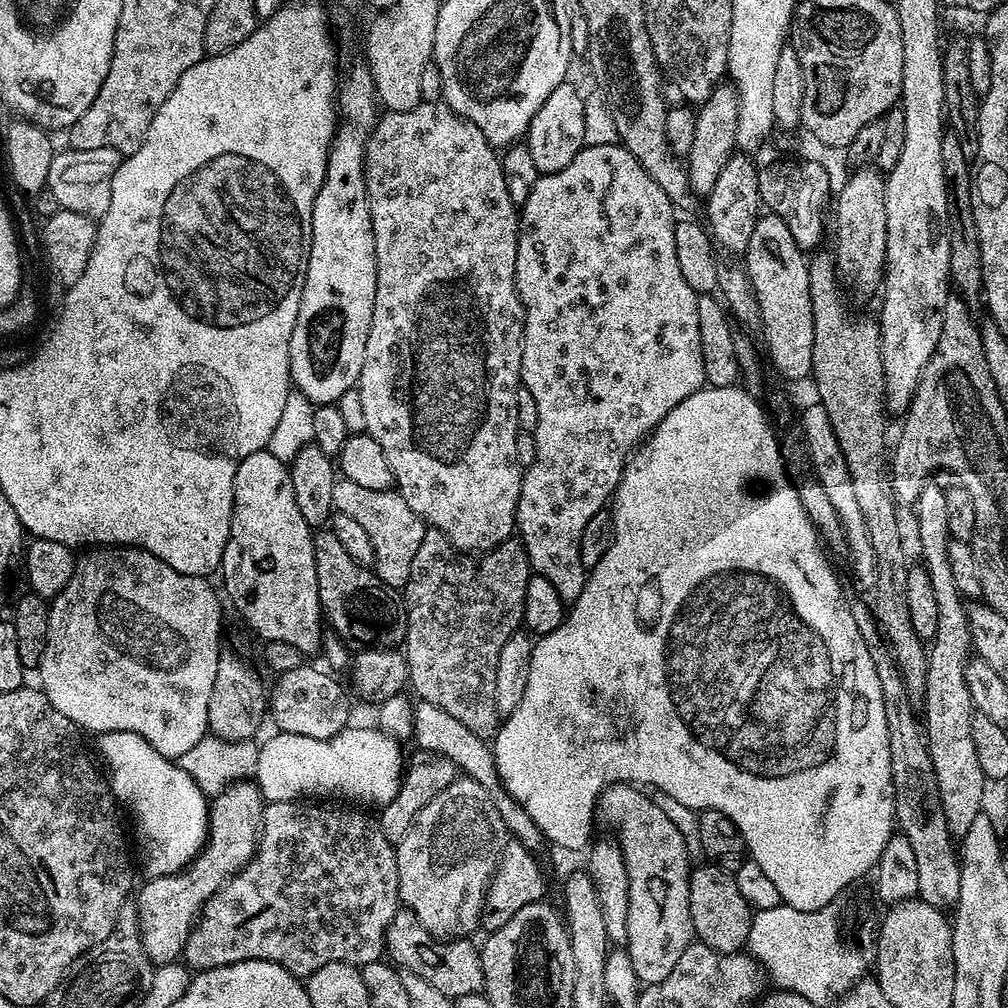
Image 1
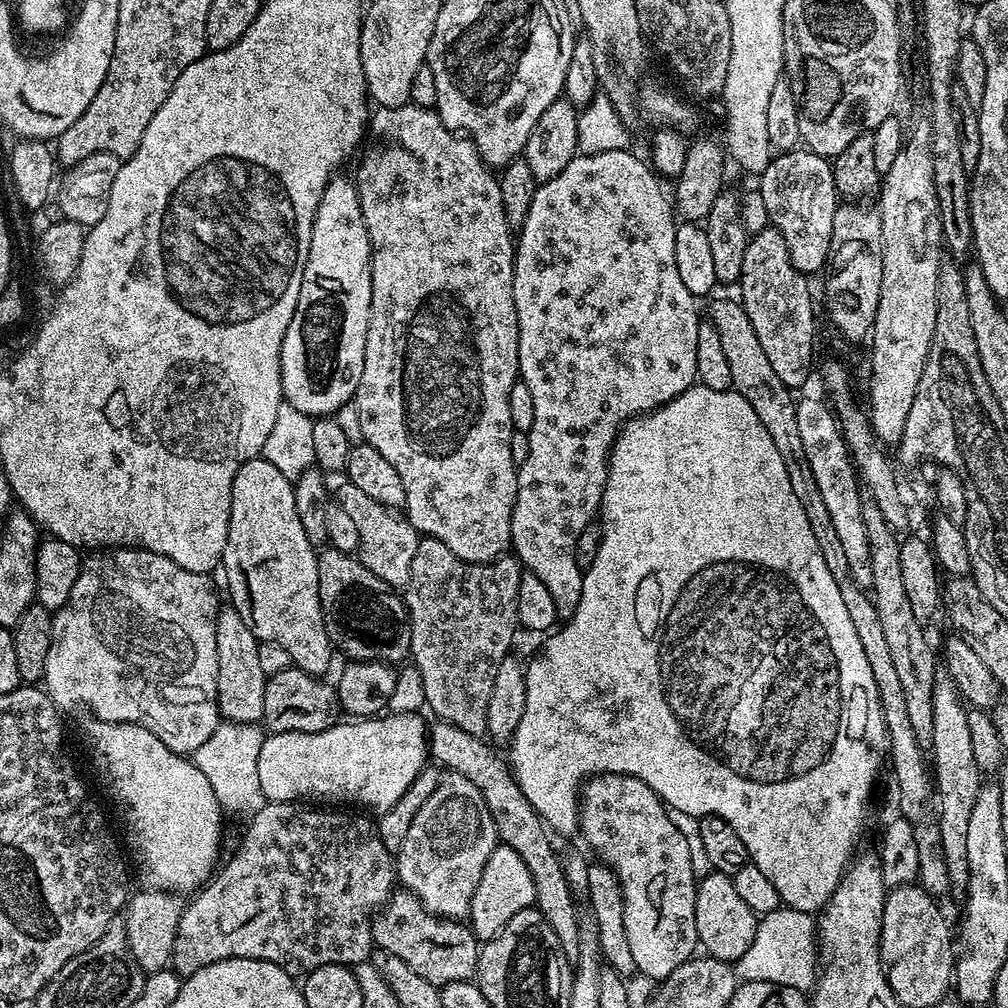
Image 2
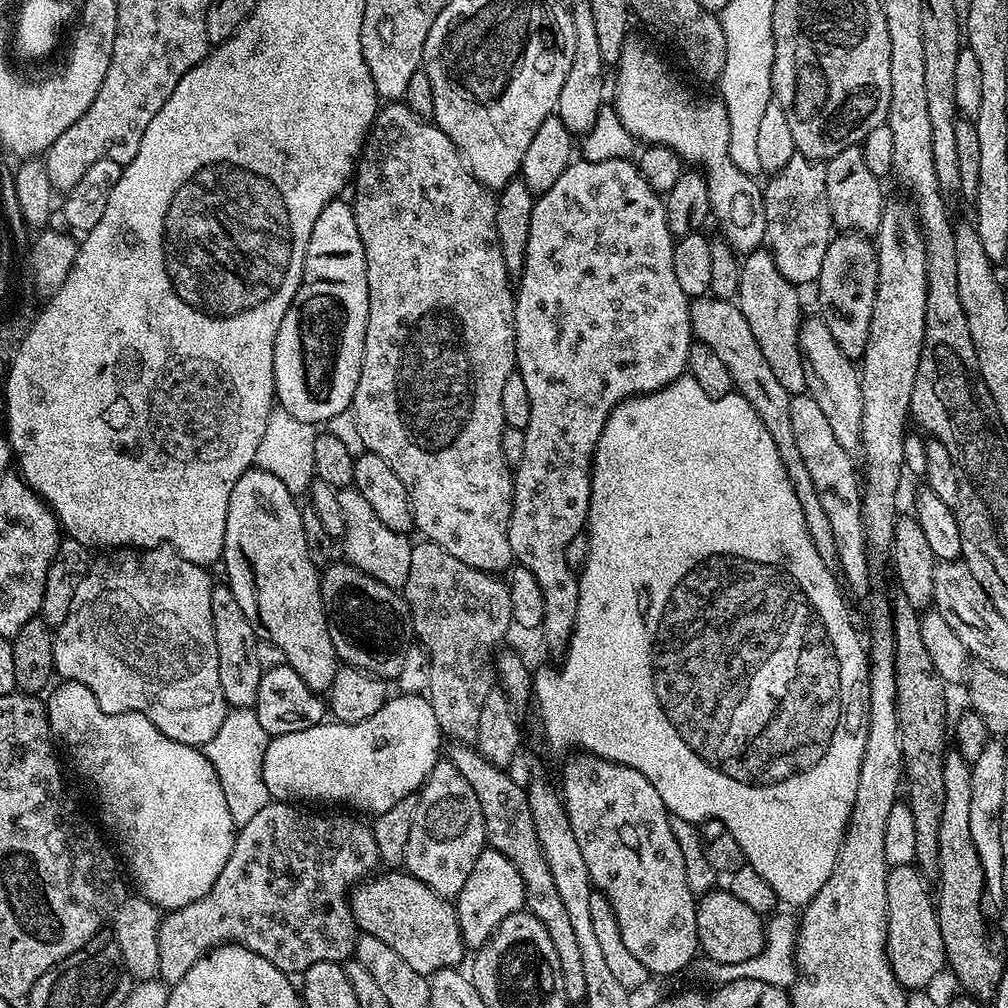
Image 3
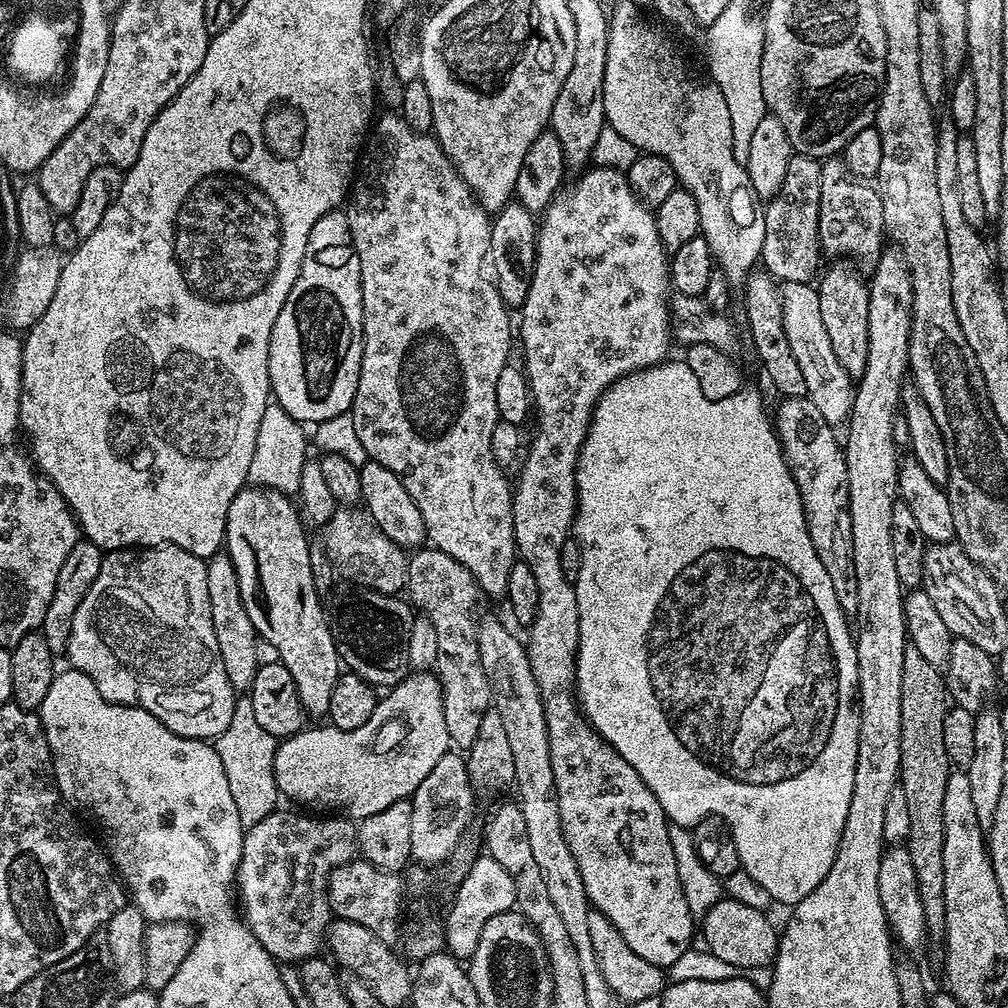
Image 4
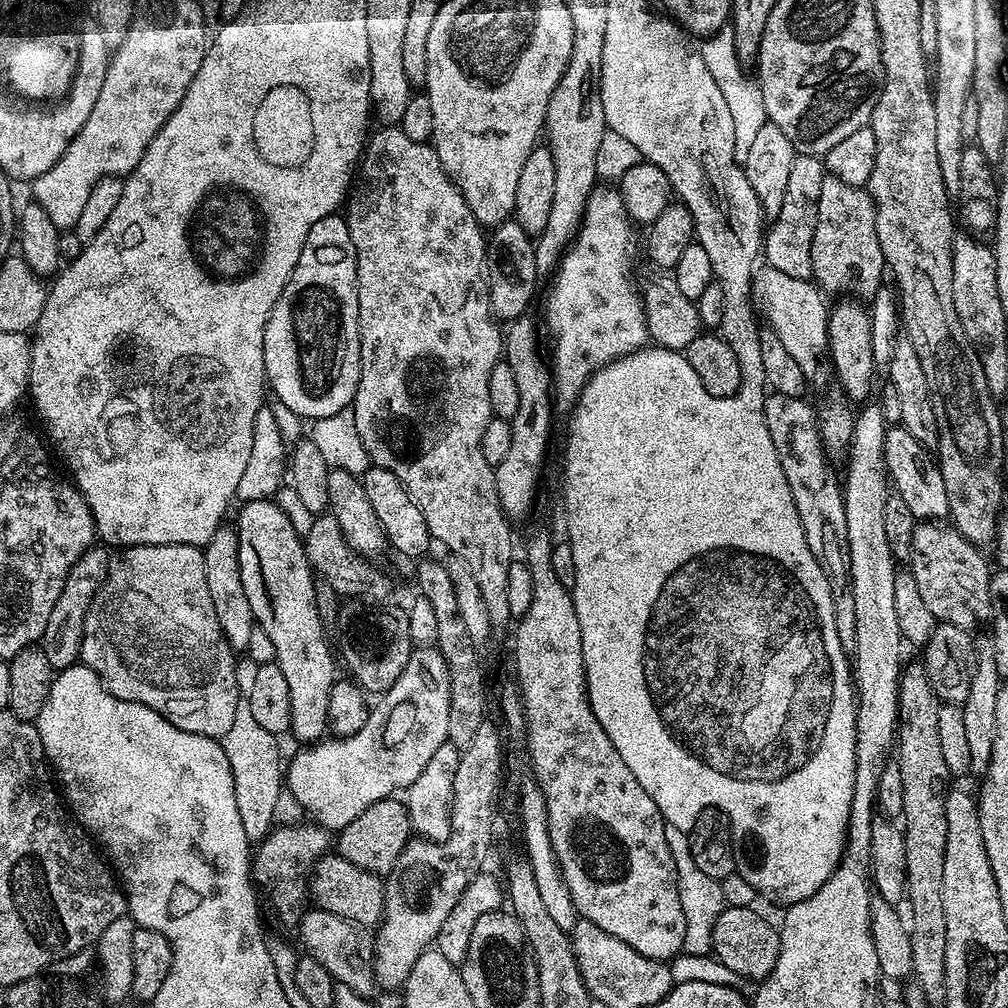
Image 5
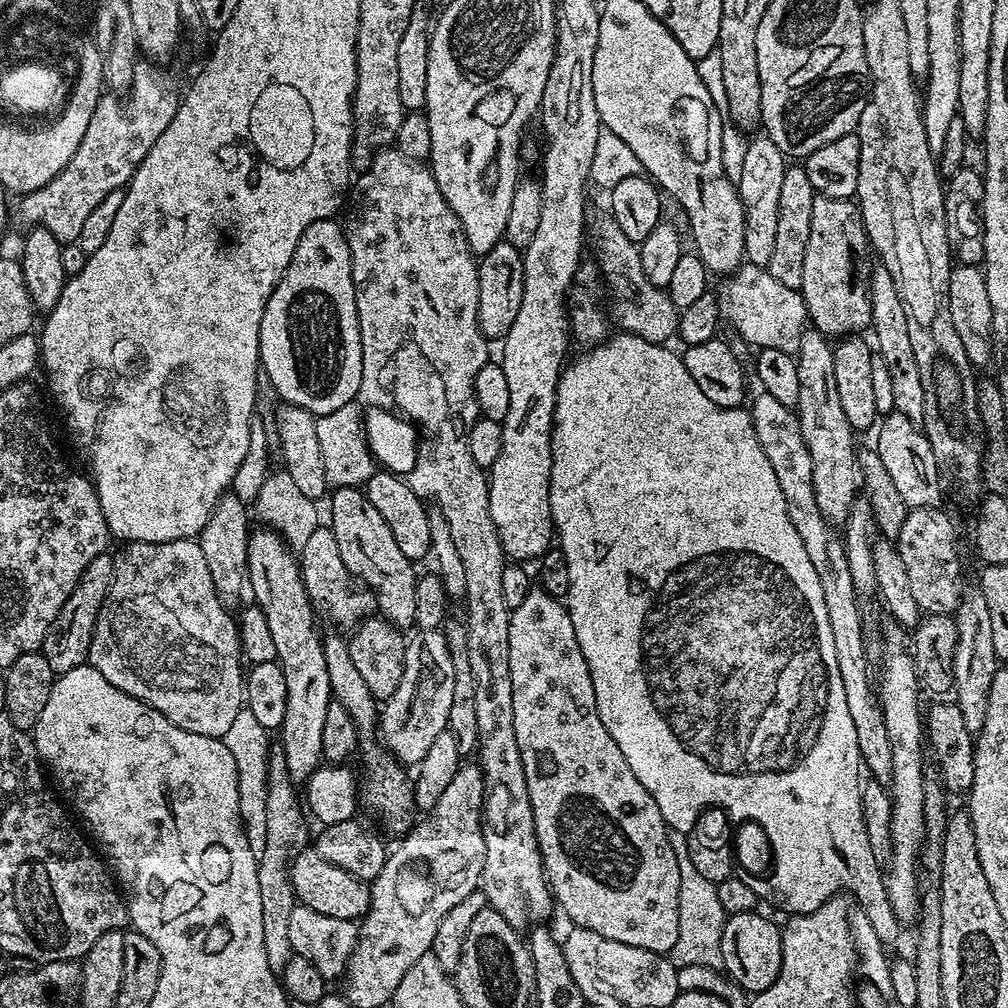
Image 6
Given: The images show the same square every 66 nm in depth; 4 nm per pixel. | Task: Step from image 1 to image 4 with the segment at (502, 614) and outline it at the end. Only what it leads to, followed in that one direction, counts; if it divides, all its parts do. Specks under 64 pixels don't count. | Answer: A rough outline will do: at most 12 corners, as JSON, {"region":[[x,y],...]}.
{"region":[[424,546],[406,596],[438,634],[443,735],[472,748],[492,691],[478,654],[480,587]]}

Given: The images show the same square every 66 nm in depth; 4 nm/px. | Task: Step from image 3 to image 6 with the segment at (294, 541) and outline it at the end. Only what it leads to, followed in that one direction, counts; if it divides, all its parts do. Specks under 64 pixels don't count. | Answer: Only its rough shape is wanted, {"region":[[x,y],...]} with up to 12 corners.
{"region":[[283,536],[248,537],[247,587],[286,674],[278,742],[300,786],[333,703],[322,632]]}

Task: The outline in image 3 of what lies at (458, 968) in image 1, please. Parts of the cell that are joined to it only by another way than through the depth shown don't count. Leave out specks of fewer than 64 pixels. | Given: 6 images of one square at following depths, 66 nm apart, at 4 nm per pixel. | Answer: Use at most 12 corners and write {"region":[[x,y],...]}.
{"region":[[406,870],[351,889],[357,929],[419,976],[463,965],[455,903]]}

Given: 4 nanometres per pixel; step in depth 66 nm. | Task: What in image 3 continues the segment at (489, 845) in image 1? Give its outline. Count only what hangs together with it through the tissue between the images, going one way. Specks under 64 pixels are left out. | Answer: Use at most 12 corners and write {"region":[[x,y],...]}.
{"region":[[449,760],[416,796],[403,867],[455,898],[486,847]]}

